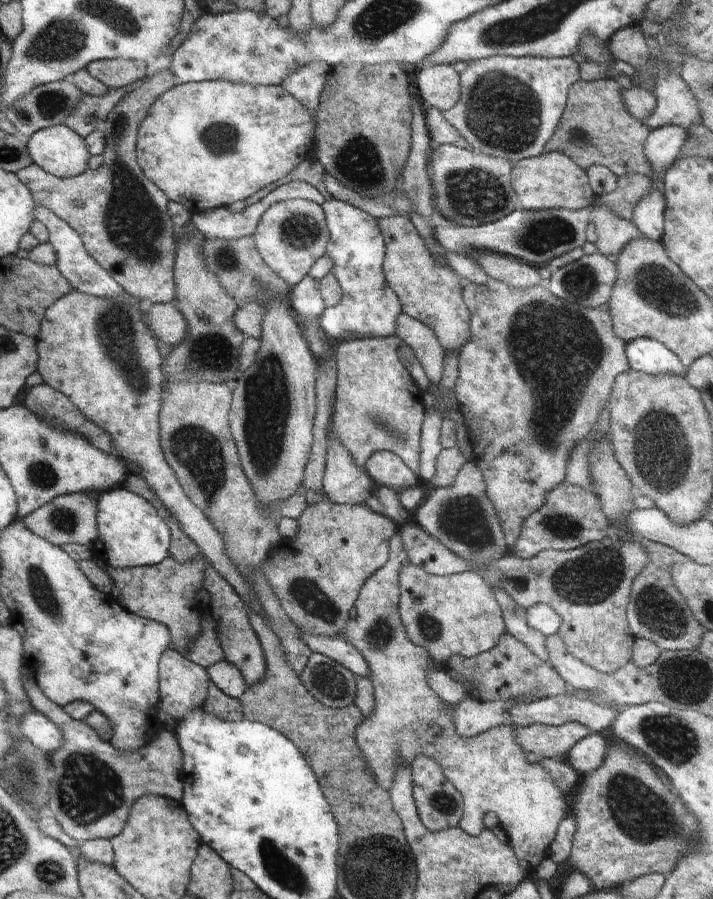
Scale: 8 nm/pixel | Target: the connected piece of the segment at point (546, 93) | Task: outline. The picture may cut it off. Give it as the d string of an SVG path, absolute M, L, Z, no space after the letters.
M497 55L486 59L477 59L468 62L468 68L459 74L460 80L460 97L455 106L442 114L444 119L468 142L468 145L476 152L486 157L497 157L508 161L520 161L526 158L536 157L544 153L544 146L550 141L552 134L559 126L560 120L567 104L567 97L572 84L575 84L580 77L579 64L571 57L553 57L550 59L542 59L539 57L504 57Z

